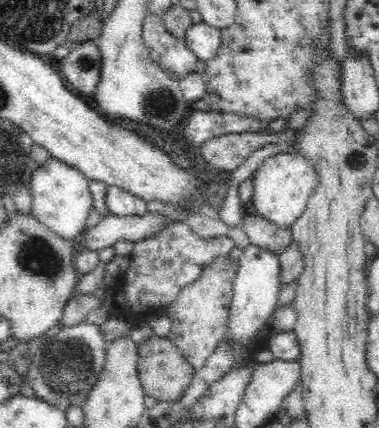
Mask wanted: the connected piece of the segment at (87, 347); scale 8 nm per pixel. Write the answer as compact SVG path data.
M84 320L75 325L63 326L60 334L54 336L50 344L44 341L36 356L33 356L34 360L27 362L24 380L33 388L35 396L48 404L62 410L68 406L82 406L104 368L108 344L100 333L99 322L95 324Z

